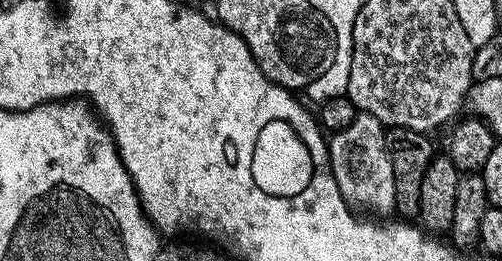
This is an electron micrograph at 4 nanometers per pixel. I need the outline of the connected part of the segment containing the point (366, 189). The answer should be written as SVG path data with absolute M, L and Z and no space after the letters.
M355 112L352 123L348 123L344 131L333 134L328 144L330 170L334 172L336 183L351 206L359 210L371 209L374 213L393 214L396 184L393 182L392 161L386 149L386 134L382 121L370 113Z

